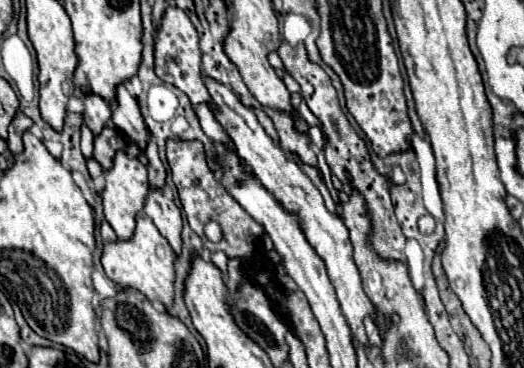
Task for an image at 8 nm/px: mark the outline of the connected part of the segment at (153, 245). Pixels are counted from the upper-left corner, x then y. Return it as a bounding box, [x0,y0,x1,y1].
[101,216,173,306]

